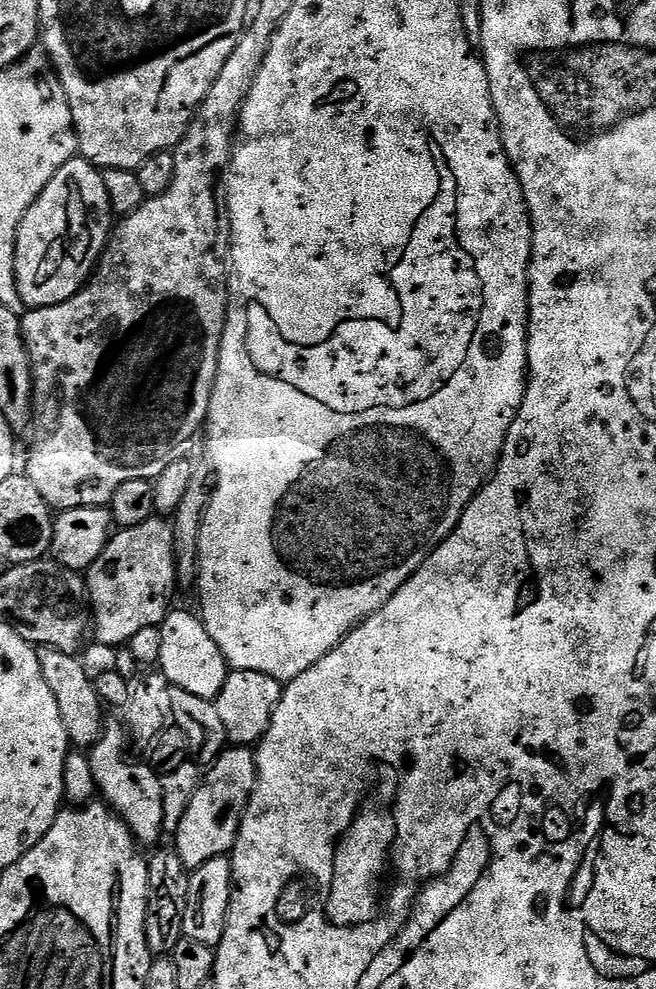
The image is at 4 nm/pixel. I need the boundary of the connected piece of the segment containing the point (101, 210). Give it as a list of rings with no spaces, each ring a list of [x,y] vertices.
[[[83,158],[66,162],[18,226],[16,285],[21,305],[29,309],[54,306],[79,292],[104,253],[113,227],[114,213],[101,169]]]

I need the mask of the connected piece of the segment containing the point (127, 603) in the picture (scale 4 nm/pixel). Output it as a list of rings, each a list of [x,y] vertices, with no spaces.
[[[153,518],[142,526],[119,529],[86,573],[86,595],[97,642],[124,646],[138,630],[163,624],[170,611],[168,599],[177,588],[171,523]]]

